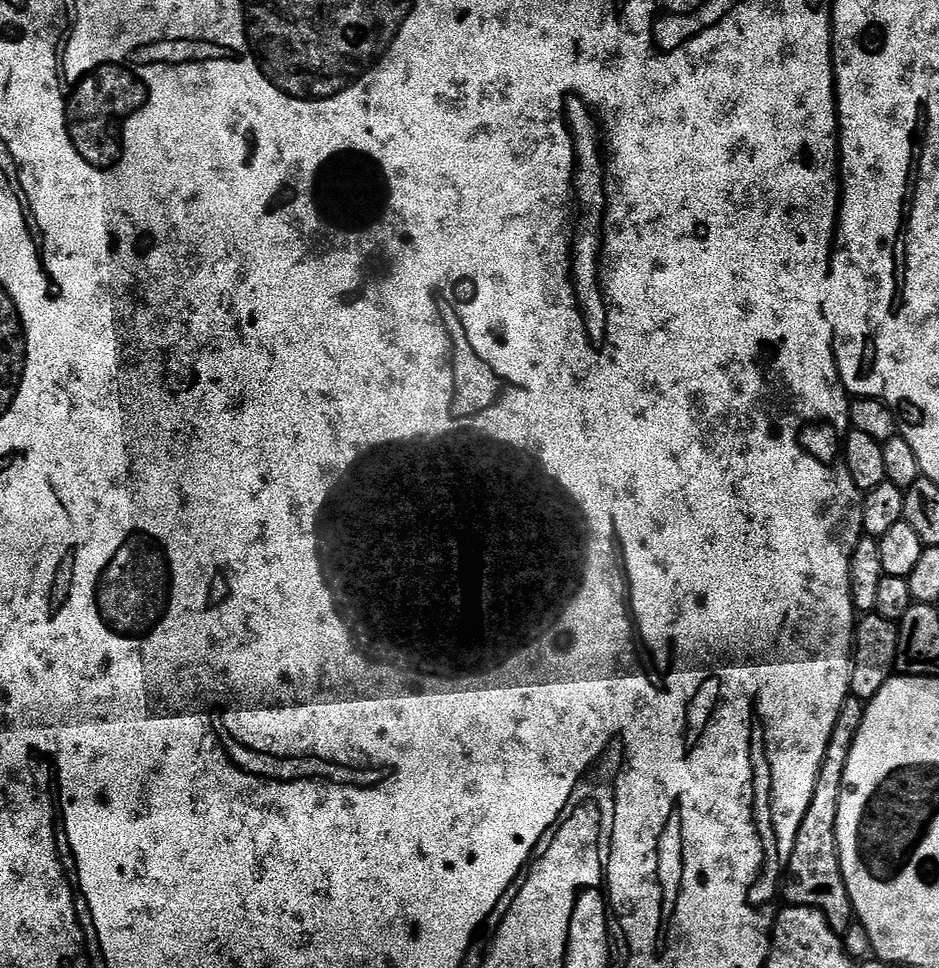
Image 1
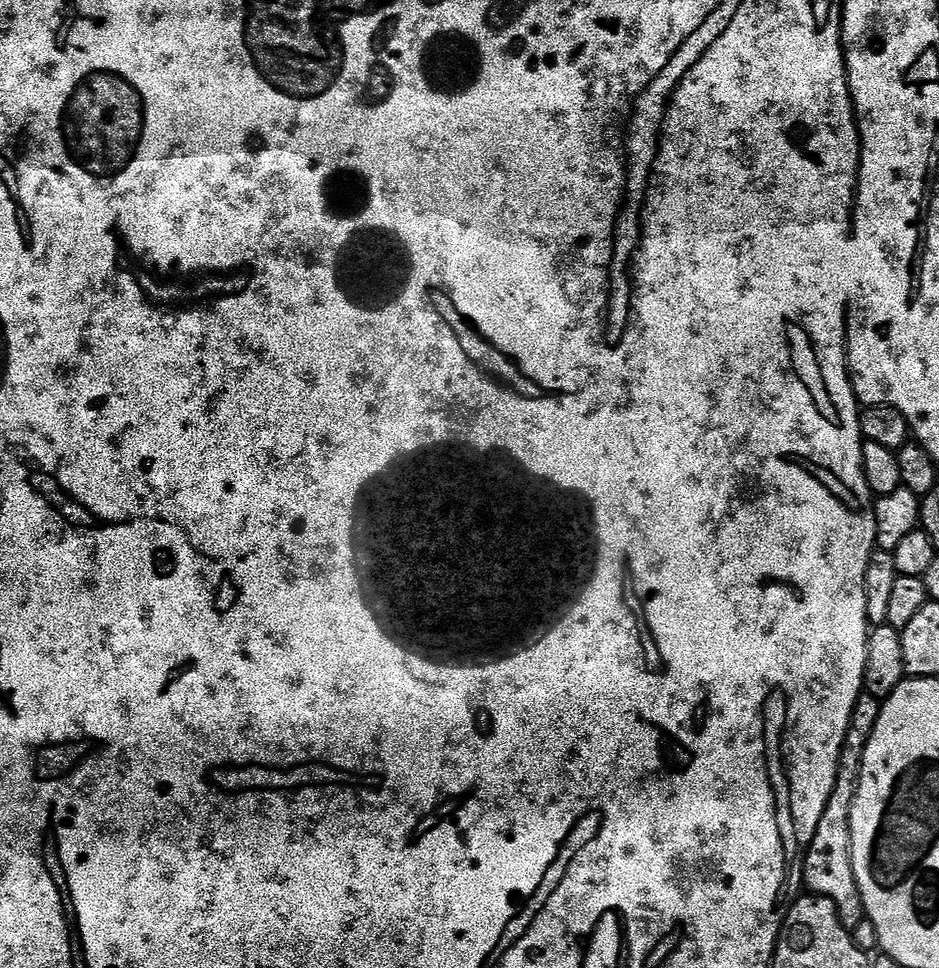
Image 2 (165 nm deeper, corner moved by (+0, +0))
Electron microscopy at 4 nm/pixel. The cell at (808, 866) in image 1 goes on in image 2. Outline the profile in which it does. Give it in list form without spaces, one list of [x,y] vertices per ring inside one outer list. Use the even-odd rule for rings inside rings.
[[[865,691],[861,692],[854,706],[854,714],[850,718],[850,726],[844,739],[844,749],[840,755],[840,765],[834,782],[834,790],[830,794],[830,802],[826,802],[826,810],[822,810],[818,830],[814,830],[814,838],[802,861],[803,887],[813,896],[830,898],[830,902],[834,902],[838,910],[842,926],[849,930],[856,928],[858,922],[866,918],[862,894],[858,890],[858,882],[854,878],[854,866],[852,865],[850,810],[854,802],[856,784],[860,781],[860,767],[864,751],[870,742],[870,734],[874,734],[874,726],[878,726],[881,703],[878,697]]]

